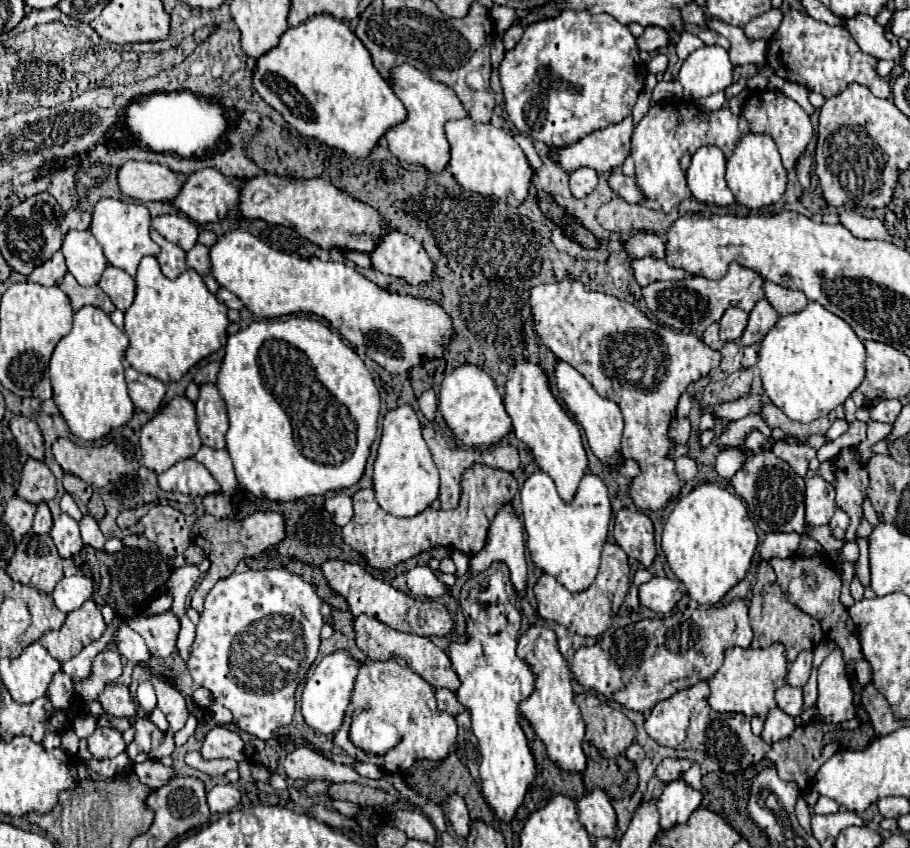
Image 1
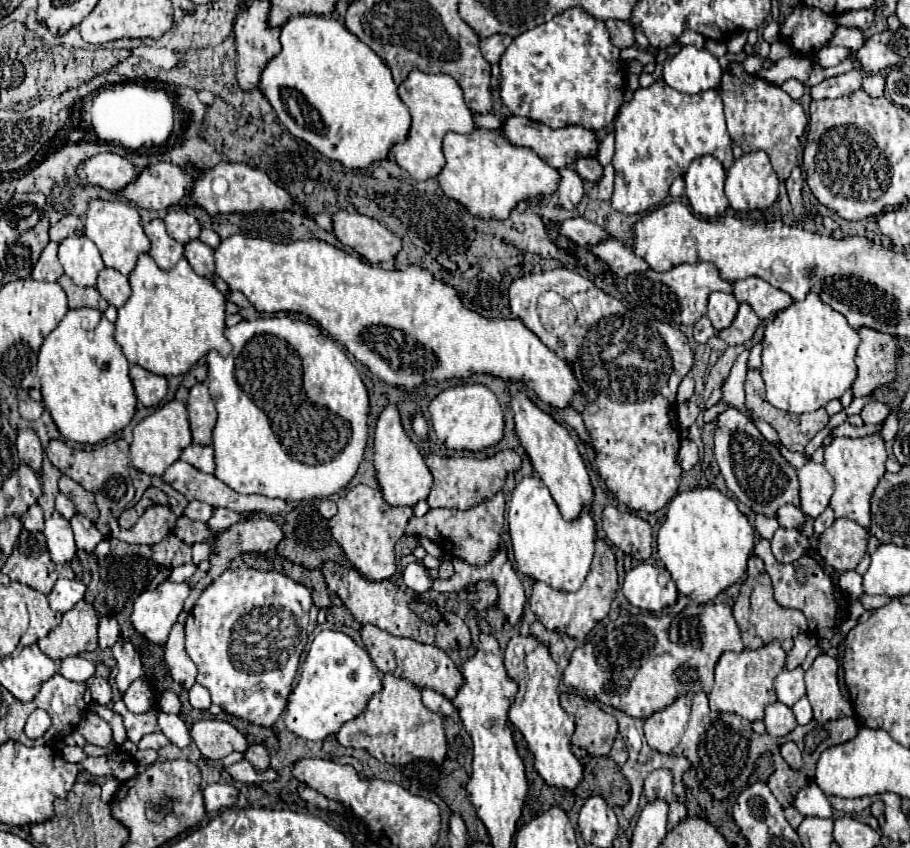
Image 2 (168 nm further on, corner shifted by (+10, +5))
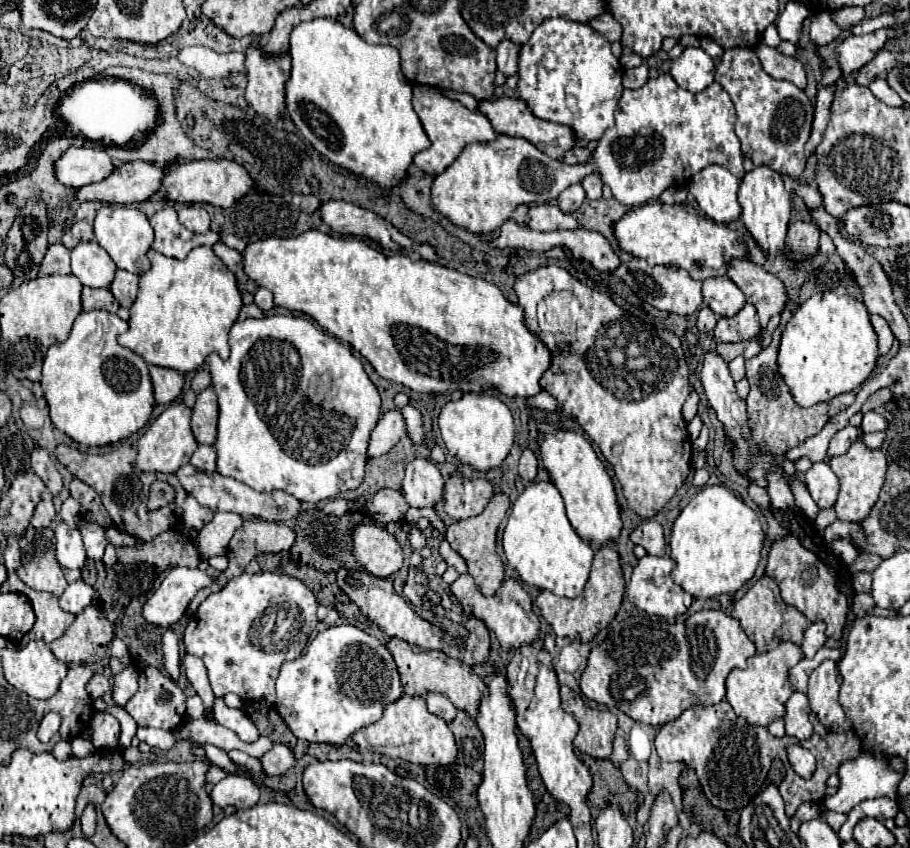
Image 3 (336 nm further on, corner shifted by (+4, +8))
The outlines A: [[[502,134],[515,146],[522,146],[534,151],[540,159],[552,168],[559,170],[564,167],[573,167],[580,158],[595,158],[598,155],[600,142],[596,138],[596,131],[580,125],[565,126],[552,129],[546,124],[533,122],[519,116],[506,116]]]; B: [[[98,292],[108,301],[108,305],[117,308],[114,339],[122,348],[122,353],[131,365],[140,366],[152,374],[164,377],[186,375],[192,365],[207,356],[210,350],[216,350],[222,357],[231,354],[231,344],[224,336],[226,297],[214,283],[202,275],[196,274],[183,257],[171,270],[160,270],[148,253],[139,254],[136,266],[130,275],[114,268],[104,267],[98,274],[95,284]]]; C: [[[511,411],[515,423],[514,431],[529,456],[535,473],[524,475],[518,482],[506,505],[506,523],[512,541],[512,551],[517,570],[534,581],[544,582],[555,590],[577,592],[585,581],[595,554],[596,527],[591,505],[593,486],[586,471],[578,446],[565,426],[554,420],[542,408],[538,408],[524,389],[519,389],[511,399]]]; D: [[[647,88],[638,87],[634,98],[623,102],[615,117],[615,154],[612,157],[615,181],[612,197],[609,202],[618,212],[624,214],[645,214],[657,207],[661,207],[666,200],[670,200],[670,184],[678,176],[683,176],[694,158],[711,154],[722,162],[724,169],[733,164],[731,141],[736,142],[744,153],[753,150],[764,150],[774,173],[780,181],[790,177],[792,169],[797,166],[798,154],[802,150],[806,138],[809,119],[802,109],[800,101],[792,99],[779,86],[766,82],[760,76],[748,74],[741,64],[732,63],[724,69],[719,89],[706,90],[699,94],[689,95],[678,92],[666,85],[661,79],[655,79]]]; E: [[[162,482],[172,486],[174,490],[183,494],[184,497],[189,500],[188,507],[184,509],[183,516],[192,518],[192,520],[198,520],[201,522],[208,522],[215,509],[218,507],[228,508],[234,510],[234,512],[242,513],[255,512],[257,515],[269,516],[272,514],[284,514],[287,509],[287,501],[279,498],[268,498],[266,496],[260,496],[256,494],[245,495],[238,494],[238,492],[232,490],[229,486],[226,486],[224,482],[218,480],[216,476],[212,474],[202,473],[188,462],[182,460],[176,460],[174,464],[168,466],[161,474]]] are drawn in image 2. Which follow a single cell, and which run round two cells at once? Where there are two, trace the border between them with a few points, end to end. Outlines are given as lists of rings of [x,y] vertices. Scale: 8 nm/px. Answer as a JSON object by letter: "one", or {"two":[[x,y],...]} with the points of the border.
{"A":"one","B":{"two":[[128,275],[130,292],[122,305],[117,309]]},"C":{"two":[[535,472],[547,488],[552,501],[566,519],[575,517],[586,504],[590,505]]},"D":{"two":[[719,89],[726,129],[731,140]]},"E":{"two":[[189,501],[191,499],[206,501],[215,508]]}}

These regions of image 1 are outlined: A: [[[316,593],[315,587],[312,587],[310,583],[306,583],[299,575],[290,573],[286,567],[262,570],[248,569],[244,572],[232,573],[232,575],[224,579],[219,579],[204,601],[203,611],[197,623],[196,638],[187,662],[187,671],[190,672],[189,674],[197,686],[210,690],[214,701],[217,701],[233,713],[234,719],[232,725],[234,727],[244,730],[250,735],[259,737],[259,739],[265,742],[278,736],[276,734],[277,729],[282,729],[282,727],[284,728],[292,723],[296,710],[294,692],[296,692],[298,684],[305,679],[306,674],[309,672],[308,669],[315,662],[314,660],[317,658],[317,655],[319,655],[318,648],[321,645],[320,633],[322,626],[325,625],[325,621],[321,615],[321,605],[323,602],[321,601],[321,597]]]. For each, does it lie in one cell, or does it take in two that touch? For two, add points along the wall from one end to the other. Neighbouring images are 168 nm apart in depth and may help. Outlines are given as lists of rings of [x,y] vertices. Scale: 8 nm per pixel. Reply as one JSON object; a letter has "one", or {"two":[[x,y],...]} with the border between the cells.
{"A":"one"}

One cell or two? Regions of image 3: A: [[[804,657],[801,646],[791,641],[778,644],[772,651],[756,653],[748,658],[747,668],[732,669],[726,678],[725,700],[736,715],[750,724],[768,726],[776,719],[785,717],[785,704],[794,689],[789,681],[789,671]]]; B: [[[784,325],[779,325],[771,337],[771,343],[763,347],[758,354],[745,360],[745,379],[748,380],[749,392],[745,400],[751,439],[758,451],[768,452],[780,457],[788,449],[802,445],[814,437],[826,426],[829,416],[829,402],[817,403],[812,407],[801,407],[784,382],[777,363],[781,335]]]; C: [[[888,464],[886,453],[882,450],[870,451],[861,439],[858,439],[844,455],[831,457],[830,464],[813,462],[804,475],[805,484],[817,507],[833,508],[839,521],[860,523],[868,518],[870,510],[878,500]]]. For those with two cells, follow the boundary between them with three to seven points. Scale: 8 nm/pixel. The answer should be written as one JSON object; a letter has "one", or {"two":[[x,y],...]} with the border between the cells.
{"A":"one","B":"one","C":{"two":[[829,464],[839,484],[833,507]]}}

